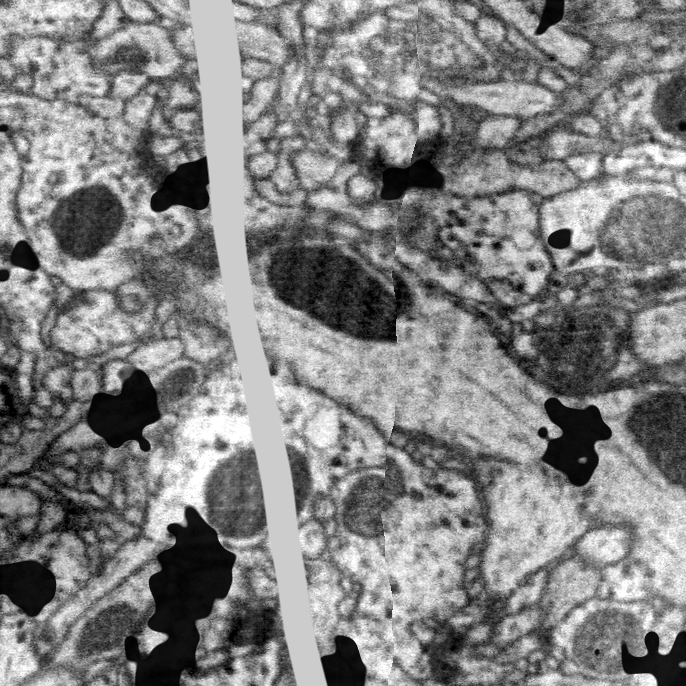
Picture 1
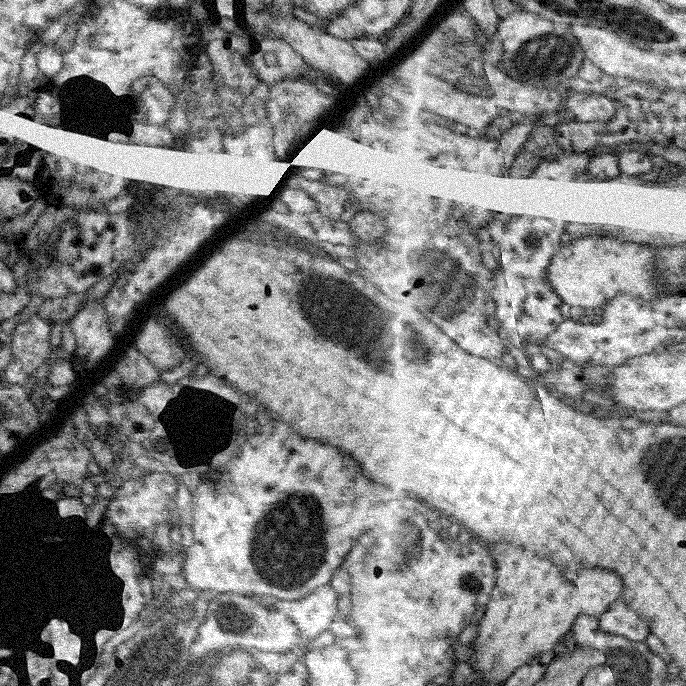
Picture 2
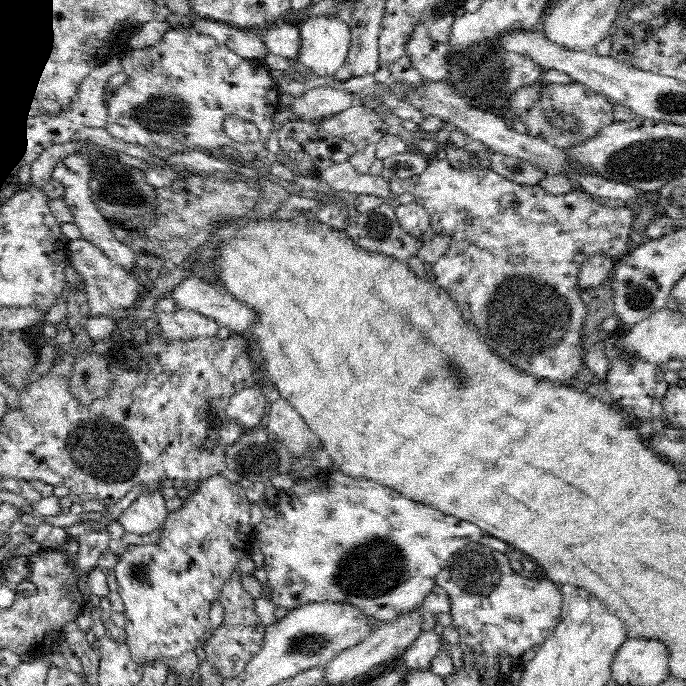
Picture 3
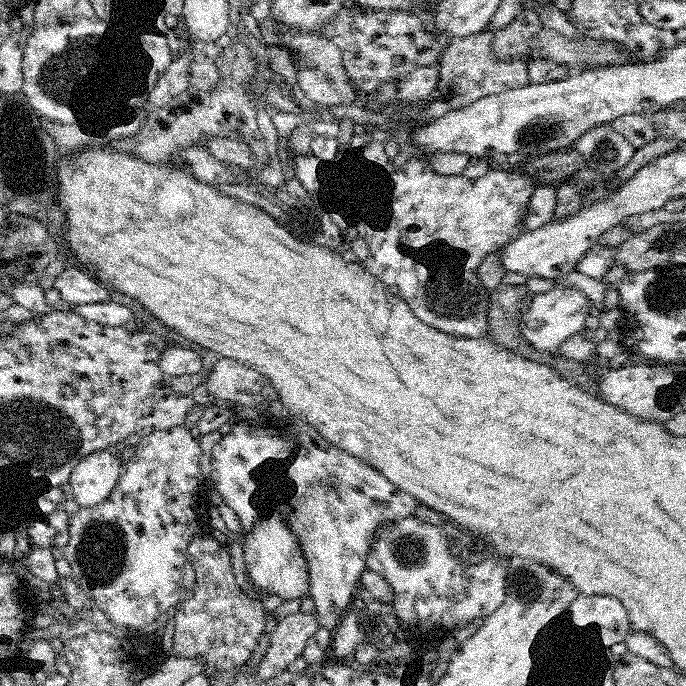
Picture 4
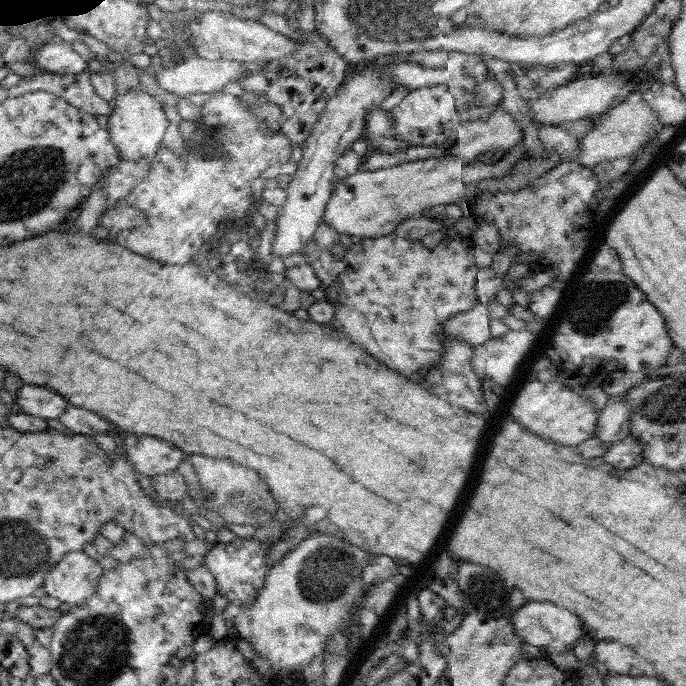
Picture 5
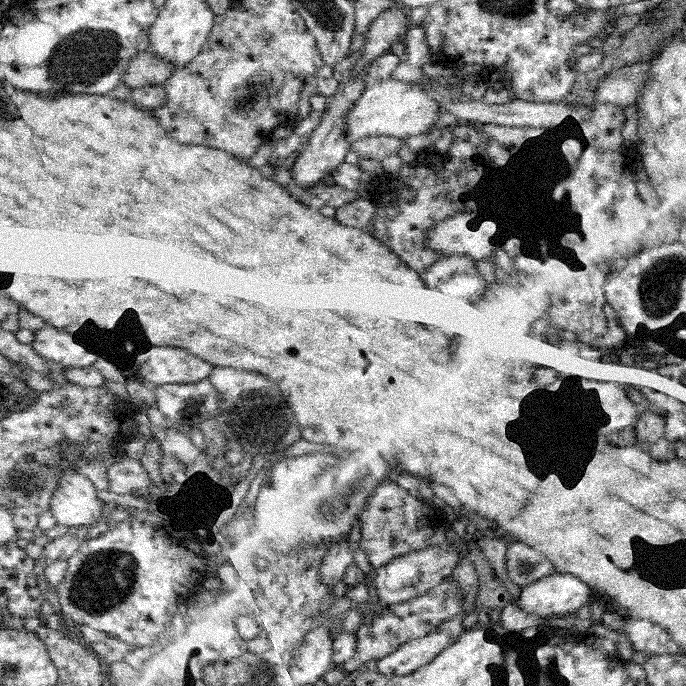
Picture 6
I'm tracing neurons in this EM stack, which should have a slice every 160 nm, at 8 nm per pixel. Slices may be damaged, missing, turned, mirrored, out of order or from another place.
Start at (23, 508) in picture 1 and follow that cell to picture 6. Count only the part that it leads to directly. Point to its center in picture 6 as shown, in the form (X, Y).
(78, 504)

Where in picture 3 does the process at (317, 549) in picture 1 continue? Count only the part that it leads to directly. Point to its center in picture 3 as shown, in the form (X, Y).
(395, 635)

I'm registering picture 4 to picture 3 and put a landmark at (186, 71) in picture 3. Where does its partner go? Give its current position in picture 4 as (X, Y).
(94, 17)

